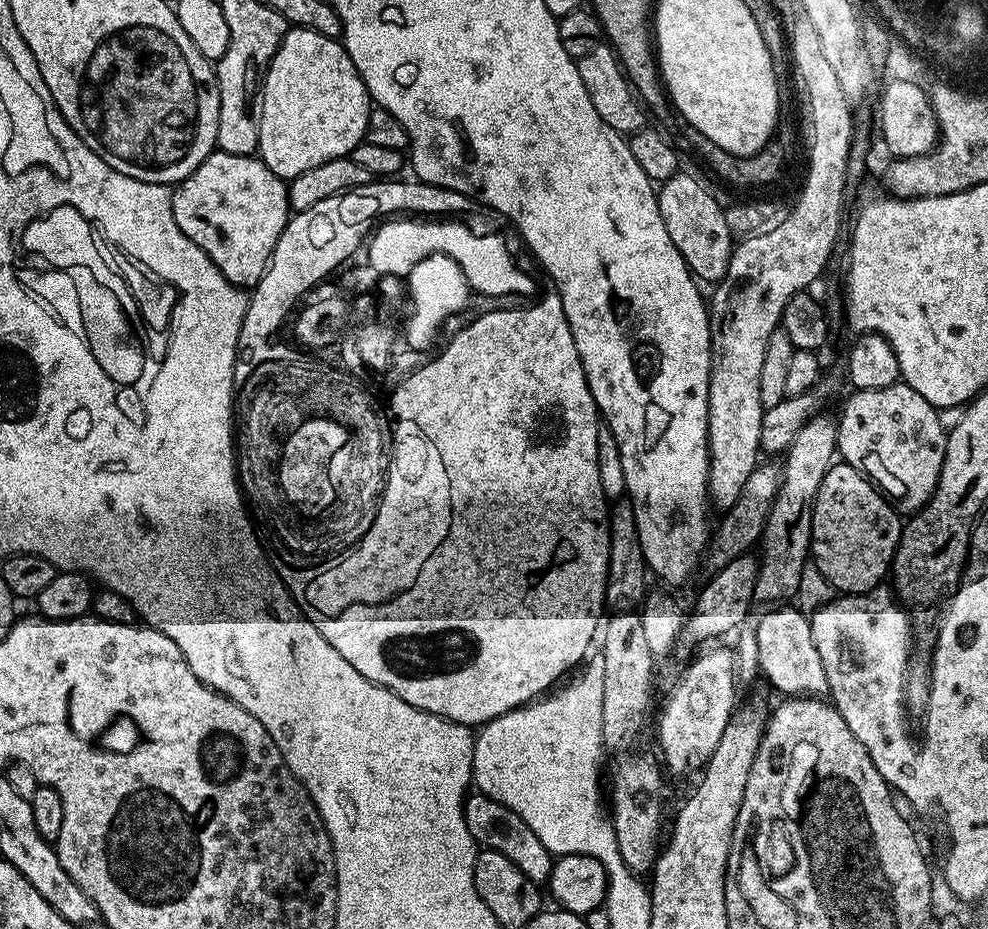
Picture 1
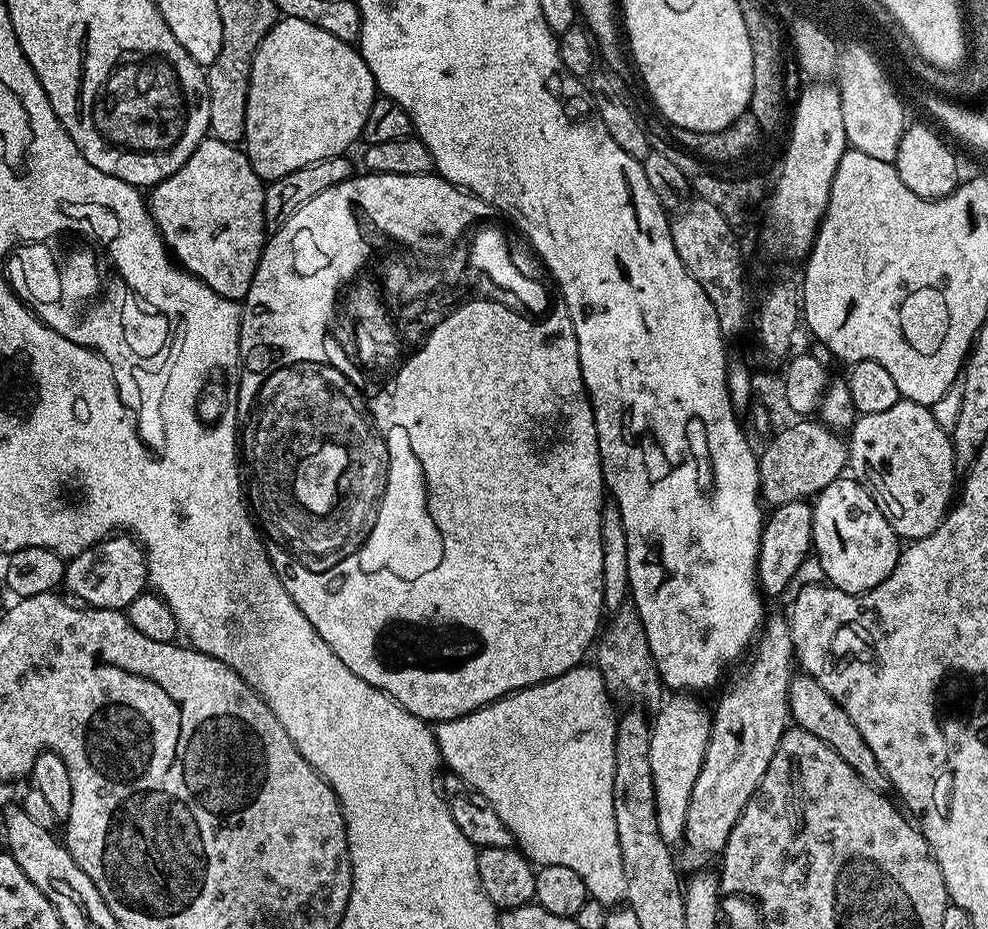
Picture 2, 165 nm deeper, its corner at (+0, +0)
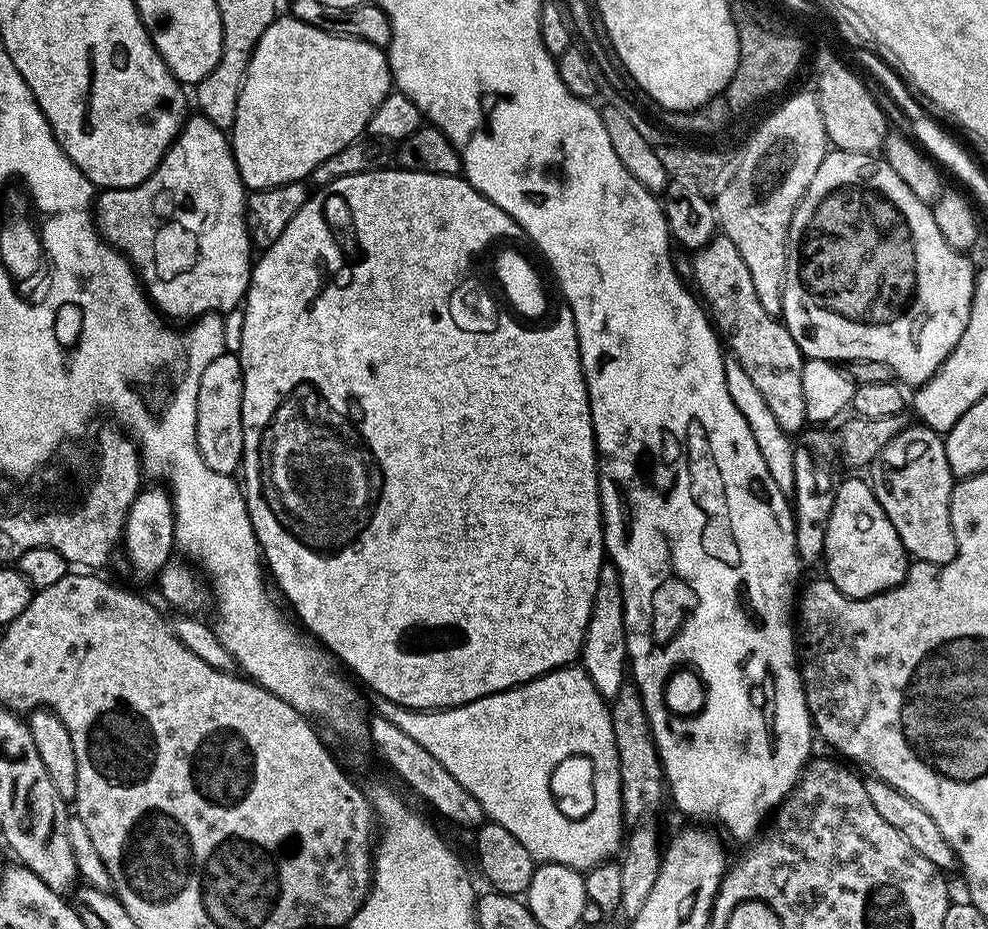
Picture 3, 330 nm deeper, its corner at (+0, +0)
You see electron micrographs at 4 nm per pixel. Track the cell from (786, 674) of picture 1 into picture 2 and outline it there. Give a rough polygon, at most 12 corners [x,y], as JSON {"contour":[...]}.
{"contour":[[793,675],[788,715],[870,787],[888,779],[850,714],[813,676]]}

